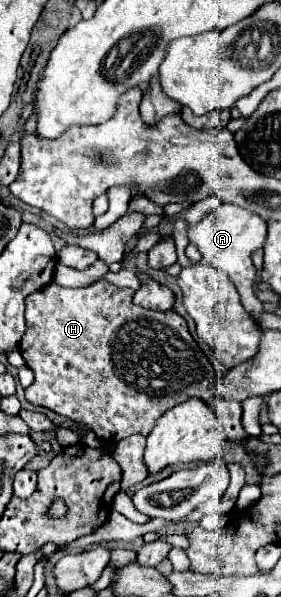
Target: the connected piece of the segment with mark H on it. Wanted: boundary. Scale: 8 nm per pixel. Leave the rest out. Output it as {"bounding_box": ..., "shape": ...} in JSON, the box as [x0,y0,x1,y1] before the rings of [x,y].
{"bounding_box":[20,278,250,446],"shape":[[[104,278],[88,288],[64,288],[52,282],[44,286],[44,290],[30,294],[24,300],[28,334],[24,334],[20,342],[20,354],[36,380],[26,388],[26,400],[32,406],[44,406],[60,416],[84,422],[104,444],[116,444],[132,434],[146,436],[166,410],[188,398],[200,398],[214,408],[224,426],[226,440],[246,446],[250,436],[242,428],[242,406],[240,402],[226,402],[218,396],[214,388],[218,374],[190,336],[186,320],[174,310],[154,312],[136,306],[132,296],[132,288],[118,288]]]}

